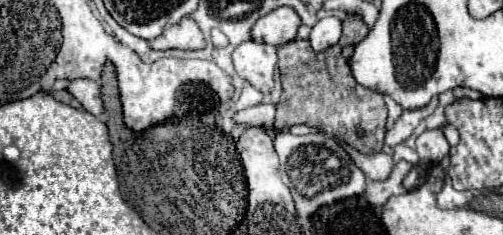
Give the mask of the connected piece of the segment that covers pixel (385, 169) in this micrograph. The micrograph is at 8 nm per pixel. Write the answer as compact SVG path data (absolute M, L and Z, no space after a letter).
M343 142L342 147L352 157L352 161L358 165L358 169L362 169L364 175L370 177L372 181L384 181L384 179L390 177L392 167L394 167L394 161L392 161L390 155L386 155L382 151L380 153L368 153L368 155L364 155L364 153L352 149L352 147Z

